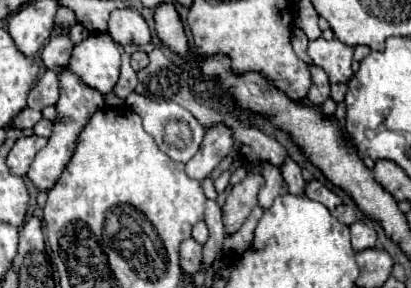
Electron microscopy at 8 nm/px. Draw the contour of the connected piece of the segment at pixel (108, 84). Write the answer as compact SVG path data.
M90 34L74 46L68 68L82 84L108 94L120 76L120 50L108 34Z

